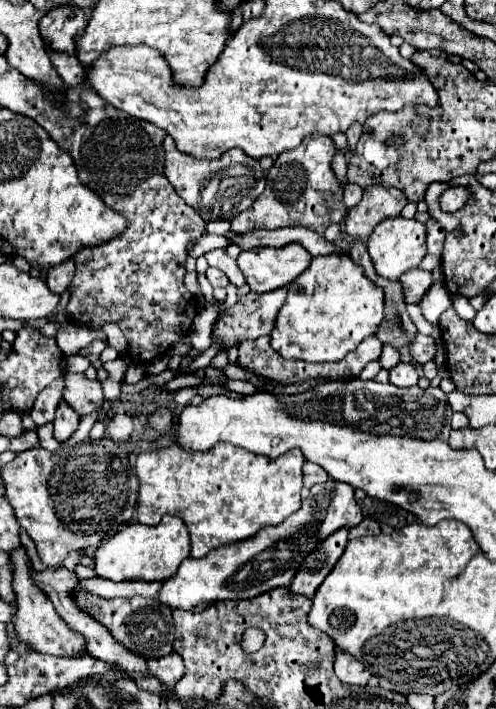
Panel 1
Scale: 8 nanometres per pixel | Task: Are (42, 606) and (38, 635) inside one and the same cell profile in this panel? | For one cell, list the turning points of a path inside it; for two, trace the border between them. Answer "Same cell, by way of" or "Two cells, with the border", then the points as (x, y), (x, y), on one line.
Same cell, by way of (35, 621)

